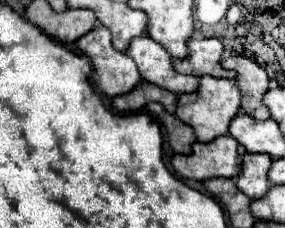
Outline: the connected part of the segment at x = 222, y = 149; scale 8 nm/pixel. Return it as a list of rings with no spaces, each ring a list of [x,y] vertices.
[[[229,134],[215,138],[213,142],[195,142],[189,156],[175,154],[171,158],[173,170],[181,178],[207,180],[207,178],[235,178],[241,170],[243,148]]]

